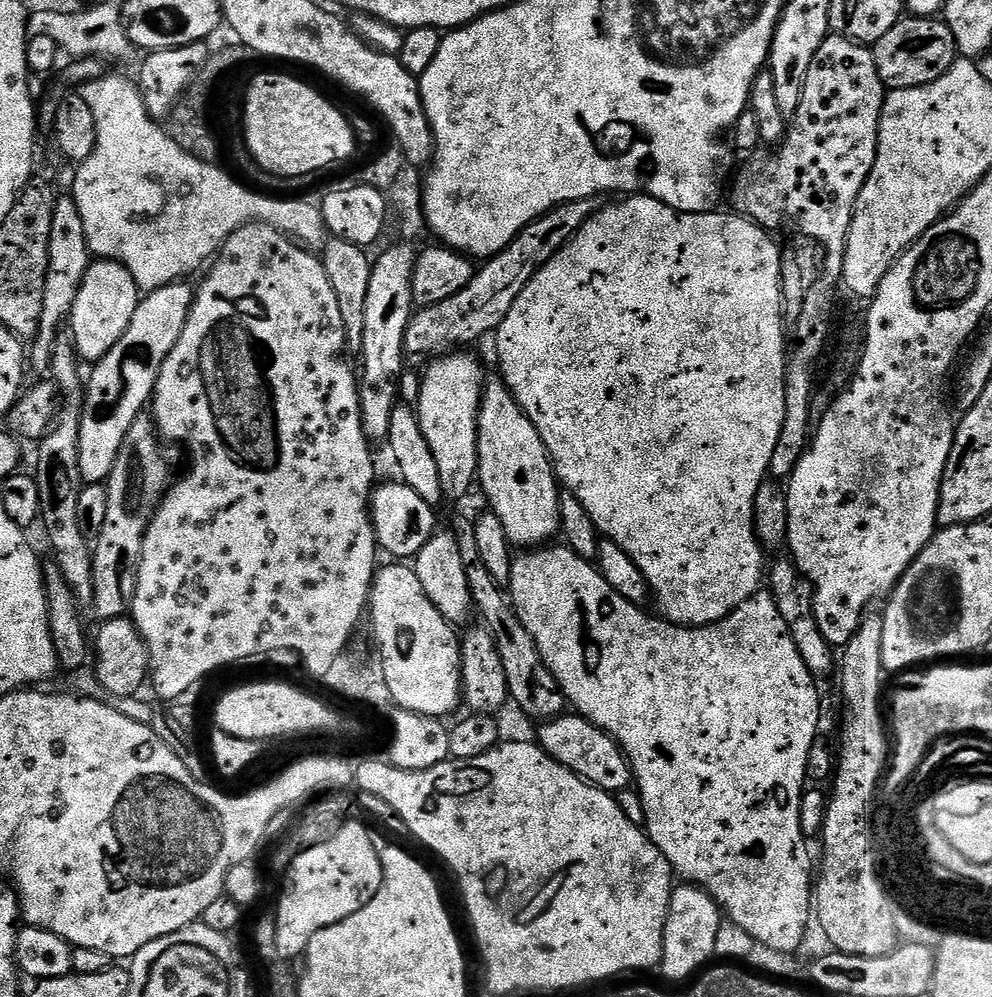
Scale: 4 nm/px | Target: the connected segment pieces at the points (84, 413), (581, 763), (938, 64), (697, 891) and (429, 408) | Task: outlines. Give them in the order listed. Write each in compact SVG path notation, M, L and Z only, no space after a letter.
M177 282L151 289L136 305L134 316L130 318L130 324L126 326L126 332L118 338L118 342L114 342L114 346L110 346L110 350L101 360L91 365L92 373L89 374L88 385L84 388L84 409L80 412L80 429L76 434L74 433L77 452L76 470L79 479L85 485L99 485L107 481L120 448L124 445L126 434L132 429L132 423L143 413L140 411L143 408L145 411L147 400L152 395L160 363L168 355L168 349L175 344L184 317L188 315L188 306L192 302L194 292L186 285L187 283Z
M565 714L556 717L555 720L543 721L539 728L538 744L545 755L566 766L575 776L583 778L587 784L593 784L603 792L617 794L633 783L632 766L624 756L623 750L614 743L612 737L607 736L603 730L584 717Z
M901 18L871 45L870 51L878 78L888 90L926 86L942 78L958 58L950 30L936 18Z
M699 886L673 887L668 906L668 917L664 922L664 937L661 942L658 972L661 972L668 980L685 979L684 981L687 981L689 978L695 977L713 959L715 938L721 923L720 907L703 888Z
M457 350L441 355L427 365L429 368L420 380L420 393L416 396L416 408L414 407L417 425L432 451L432 459L439 475L444 477L441 479L444 494L450 493L452 488L447 476L464 476L476 463L474 429L480 416L480 397L485 380L480 373L479 362L466 353L467 351Z

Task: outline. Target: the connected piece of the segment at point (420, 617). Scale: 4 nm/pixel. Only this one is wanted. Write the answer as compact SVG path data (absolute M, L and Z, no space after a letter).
M388 562L388 564L379 569L376 575L372 577L372 586L368 594L368 607L366 609L367 619L372 619L372 636L376 639L376 648L380 651L380 658L378 657L378 665L380 672L385 675L386 686L389 688L391 696L391 703L396 708L405 708L411 712L417 712L423 716L435 716L437 718L448 718L448 715L455 710L456 707L461 707L462 704L462 681L460 678L460 646L461 641L456 640L457 629L449 624L444 616L438 614L434 605L431 604L426 598L424 592L421 590L420 583L416 577L415 571L411 567L403 568L403 563Z

